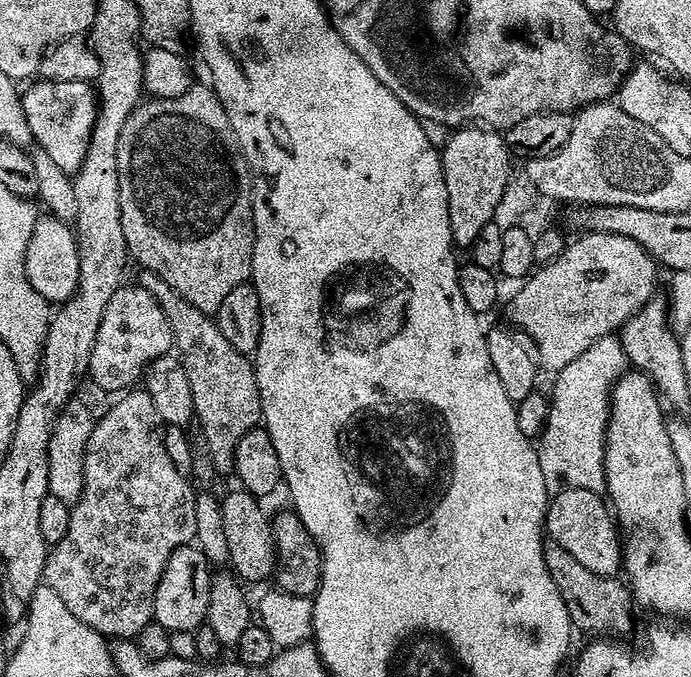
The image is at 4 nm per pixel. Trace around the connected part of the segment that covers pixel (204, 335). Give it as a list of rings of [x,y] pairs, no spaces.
[[[141,269],[138,274],[137,285],[154,295],[171,324],[173,343],[194,394],[195,417],[204,430],[206,455],[215,473],[229,475],[235,469],[236,450],[242,435],[261,423],[261,395],[258,394],[255,365],[223,337],[211,313],[182,298],[156,271]]]

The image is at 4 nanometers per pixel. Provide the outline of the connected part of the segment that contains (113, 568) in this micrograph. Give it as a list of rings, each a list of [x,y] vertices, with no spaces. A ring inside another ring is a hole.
[[[128,390],[119,397],[117,404],[112,404],[104,412],[104,417],[97,419],[92,425],[92,433],[86,442],[86,454],[84,455],[84,481],[82,482],[82,494],[76,504],[71,505],[70,527],[62,537],[62,542],[51,545],[48,553],[48,561],[44,564],[43,579],[53,588],[66,604],[74,617],[81,619],[86,626],[92,627],[107,638],[135,638],[142,630],[142,626],[153,623],[154,614],[154,590],[158,590],[158,582],[162,578],[162,570],[166,570],[166,562],[170,562],[170,554],[178,550],[184,544],[191,544],[196,538],[194,526],[194,502],[197,493],[186,482],[178,470],[174,470],[174,462],[170,462],[170,454],[162,446],[162,421],[158,412],[158,406],[154,406],[154,398],[147,390]]]

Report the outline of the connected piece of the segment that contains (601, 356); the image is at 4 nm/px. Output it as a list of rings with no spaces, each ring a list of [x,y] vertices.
[[[613,334],[598,338],[590,350],[578,354],[574,362],[562,366],[562,370],[555,373],[550,391],[548,405],[548,421],[535,445],[538,454],[538,466],[542,466],[542,482],[546,482],[546,490],[550,494],[577,488],[578,490],[594,490],[603,493],[604,483],[604,443],[608,433],[608,413],[612,406],[612,388],[625,372],[629,371],[628,356],[622,350],[619,335]]]

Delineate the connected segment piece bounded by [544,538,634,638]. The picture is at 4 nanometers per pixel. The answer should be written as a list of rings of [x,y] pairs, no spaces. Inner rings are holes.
[[[550,538],[544,542],[544,561],[554,586],[558,586],[558,594],[562,594],[562,602],[566,602],[573,629],[593,632],[591,635],[596,638],[624,638],[631,630],[634,597],[623,579],[620,581],[616,576],[590,574],[582,562],[576,561]]]

